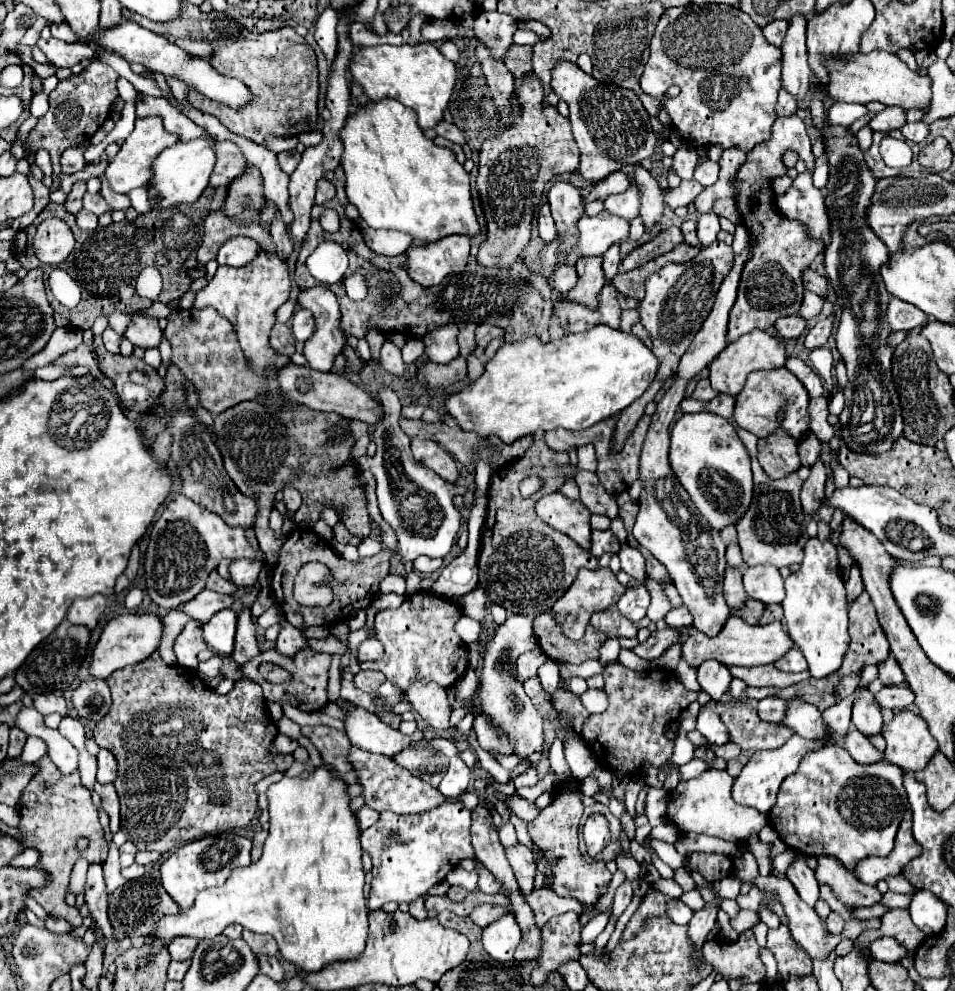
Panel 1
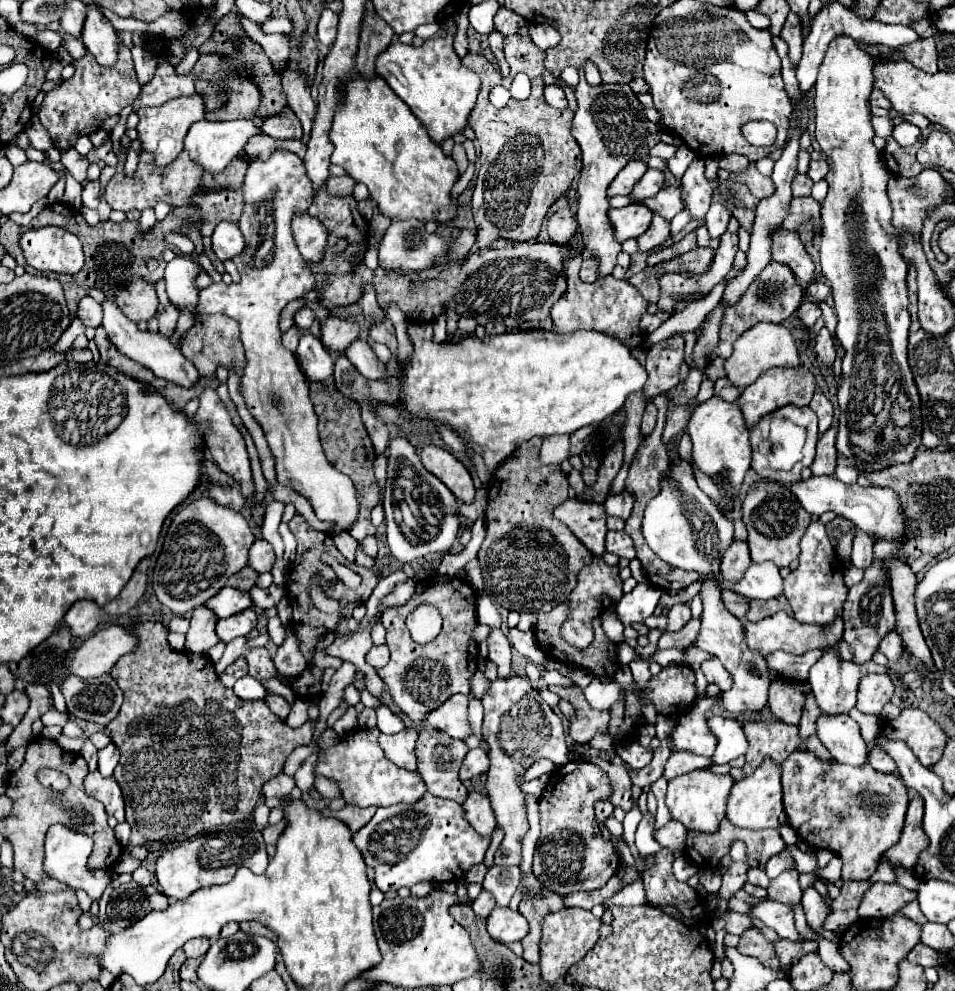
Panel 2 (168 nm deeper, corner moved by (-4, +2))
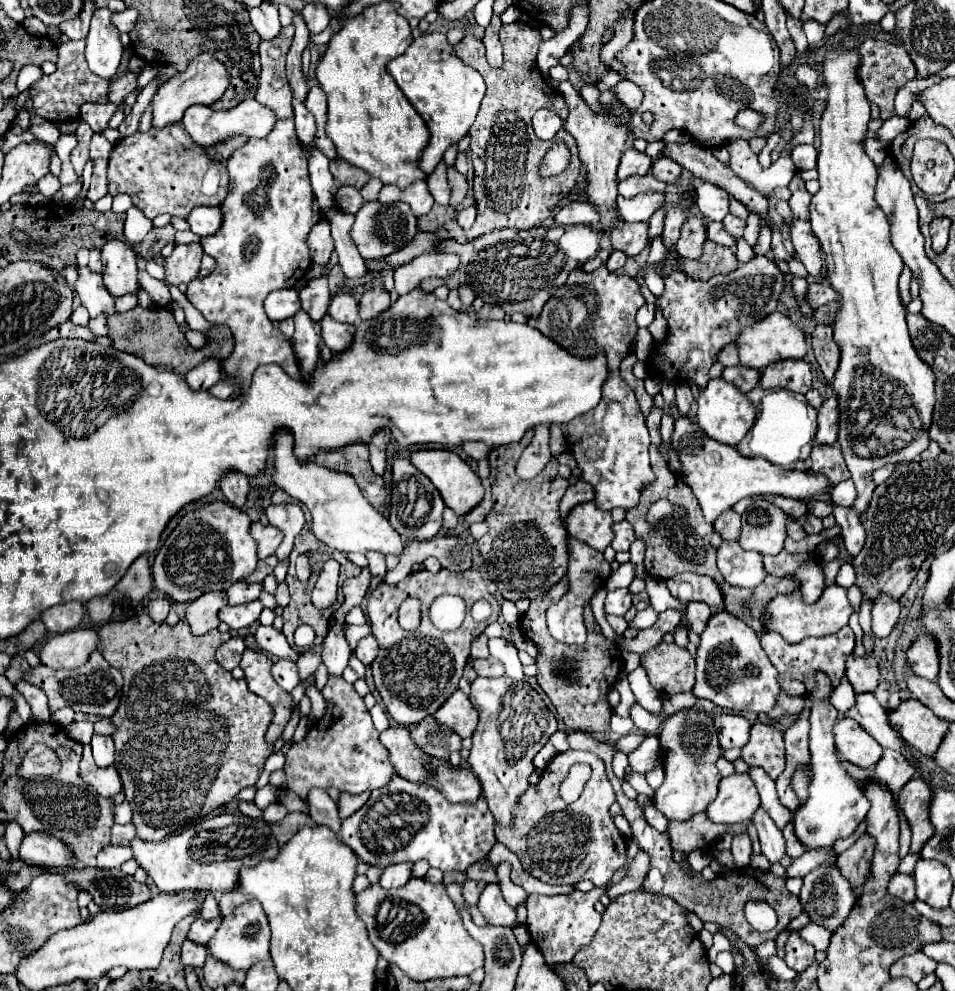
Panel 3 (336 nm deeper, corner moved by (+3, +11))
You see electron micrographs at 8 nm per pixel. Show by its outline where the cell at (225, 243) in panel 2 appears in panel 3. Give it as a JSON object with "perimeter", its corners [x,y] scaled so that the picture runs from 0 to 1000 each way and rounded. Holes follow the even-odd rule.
{"perimeter":[[[208,208],[202,210],[200,216],[196,218],[196,226],[200,230],[200,234],[208,236],[208,238],[221,238],[229,232],[234,224],[234,216],[229,208]]]}

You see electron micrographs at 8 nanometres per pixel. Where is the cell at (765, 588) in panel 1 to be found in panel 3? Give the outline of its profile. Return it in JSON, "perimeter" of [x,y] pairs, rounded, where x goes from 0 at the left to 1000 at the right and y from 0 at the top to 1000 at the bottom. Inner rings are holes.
{"perimeter":[[[757,547],[751,555],[751,571],[757,583],[765,591],[774,593],[791,593],[799,587],[801,583],[801,573],[799,565],[793,557],[782,557],[778,555],[772,547]]]}

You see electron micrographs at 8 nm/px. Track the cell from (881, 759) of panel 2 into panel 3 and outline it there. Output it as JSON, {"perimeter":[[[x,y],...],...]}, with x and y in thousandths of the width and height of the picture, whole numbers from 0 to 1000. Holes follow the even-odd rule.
{"perimeter":[[[931,755],[925,759],[925,765],[916,773],[916,779],[920,789],[925,789],[935,799],[943,797],[958,783],[958,775],[941,759]]]}

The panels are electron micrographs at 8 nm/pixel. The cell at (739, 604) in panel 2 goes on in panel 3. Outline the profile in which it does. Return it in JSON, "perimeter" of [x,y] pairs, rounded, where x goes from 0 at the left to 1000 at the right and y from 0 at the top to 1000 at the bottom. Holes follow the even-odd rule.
{"perimeter":[[[715,577],[711,581],[705,581],[698,585],[698,593],[703,601],[713,605],[715,609],[721,607],[738,607],[747,616],[757,614],[757,601],[753,591],[742,583],[742,581],[732,581],[732,579],[721,579]]]}

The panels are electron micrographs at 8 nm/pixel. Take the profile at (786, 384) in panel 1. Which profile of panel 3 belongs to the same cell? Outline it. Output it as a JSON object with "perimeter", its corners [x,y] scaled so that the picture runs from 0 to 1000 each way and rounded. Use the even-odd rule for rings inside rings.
{"perimeter":[[[818,363],[797,373],[797,392],[824,392],[828,396],[845,398],[849,394],[847,367],[843,363]]]}

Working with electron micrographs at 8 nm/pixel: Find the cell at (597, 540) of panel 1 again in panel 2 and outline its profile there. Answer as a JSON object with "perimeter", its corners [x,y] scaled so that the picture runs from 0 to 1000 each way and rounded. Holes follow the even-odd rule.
{"perimeter":[[[637,536],[635,540],[635,554],[647,562],[655,562],[655,564],[664,564],[664,550],[662,544],[653,538],[653,536]]]}

